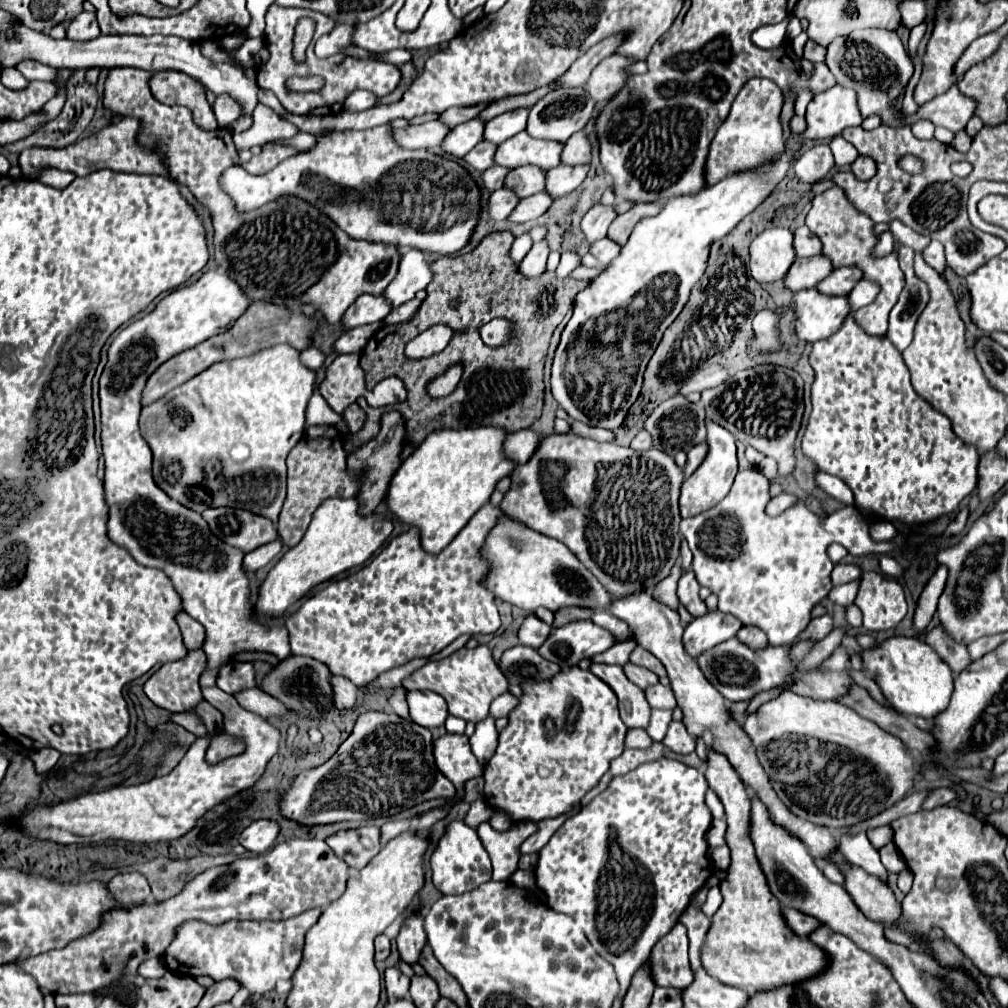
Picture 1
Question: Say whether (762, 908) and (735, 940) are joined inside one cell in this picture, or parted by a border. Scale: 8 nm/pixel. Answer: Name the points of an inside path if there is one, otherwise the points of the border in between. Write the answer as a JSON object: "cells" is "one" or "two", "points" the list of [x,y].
{"cells":"one","points":[[753,924]]}

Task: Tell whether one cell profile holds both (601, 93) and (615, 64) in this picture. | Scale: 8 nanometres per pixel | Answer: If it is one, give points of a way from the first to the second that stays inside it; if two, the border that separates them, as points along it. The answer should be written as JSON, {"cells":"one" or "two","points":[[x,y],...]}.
{"cells":"one","points":[[607,79]]}

